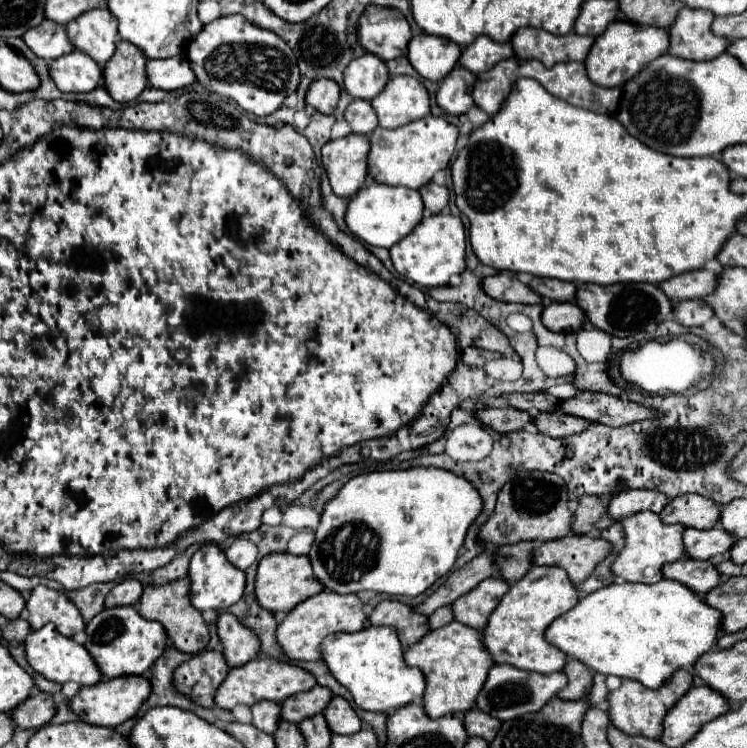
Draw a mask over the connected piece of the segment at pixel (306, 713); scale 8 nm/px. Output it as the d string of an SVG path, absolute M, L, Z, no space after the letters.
M315 685L309 691L303 691L303 693L297 693L297 695L289 697L289 699L285 699L281 703L281 707L283 707L281 715L287 721L299 723L305 717L313 717L313 715L321 713L329 705L331 699L333 699L331 689L321 687L321 685Z

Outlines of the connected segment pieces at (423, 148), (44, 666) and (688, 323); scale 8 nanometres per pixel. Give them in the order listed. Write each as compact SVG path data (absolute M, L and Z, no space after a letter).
M427 115L399 129L377 127L369 135L369 141L371 141L371 149L367 157L367 167L369 167L369 177L373 181L419 189L421 185L429 183L437 171L449 165L457 143L457 127L447 123L443 117Z
M45 625L43 629L29 633L29 637L25 639L25 651L27 651L29 665L51 681L57 681L57 683L75 681L79 685L95 685L97 681L103 679L103 673L101 673L97 661L91 657L91 653L85 649L85 645L79 645L73 639L57 633L57 629L53 625Z
M691 299L691 301L675 303L673 305L673 317L677 323L681 323L685 327L699 327L707 319L713 317L713 311L701 299Z

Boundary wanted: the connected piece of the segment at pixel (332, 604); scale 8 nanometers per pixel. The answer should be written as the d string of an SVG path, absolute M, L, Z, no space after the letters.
M323 589L321 593L299 603L277 627L277 639L283 647L285 655L293 661L317 661L321 659L321 643L331 633L341 631L361 631L367 625L367 613L363 611L363 601L357 595L341 595L331 589Z

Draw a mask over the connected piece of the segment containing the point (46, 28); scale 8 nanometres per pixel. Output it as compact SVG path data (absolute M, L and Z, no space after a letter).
M43 21L37 27L29 29L23 35L27 47L43 59L57 59L65 53L73 51L71 41L65 37L65 27L57 25L55 21Z

